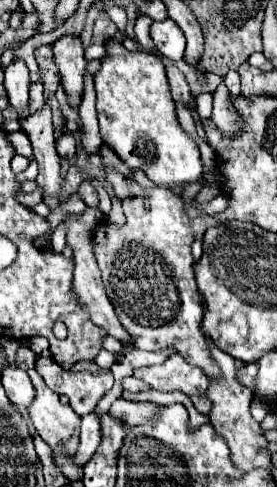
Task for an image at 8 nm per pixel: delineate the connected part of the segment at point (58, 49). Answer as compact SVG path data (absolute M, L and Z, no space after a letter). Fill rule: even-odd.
M79 36L59 38L53 44L53 56L55 56L55 64L59 66L61 82L67 92L69 104L79 106L81 96L83 96L83 74L85 74L85 66L87 66Z

